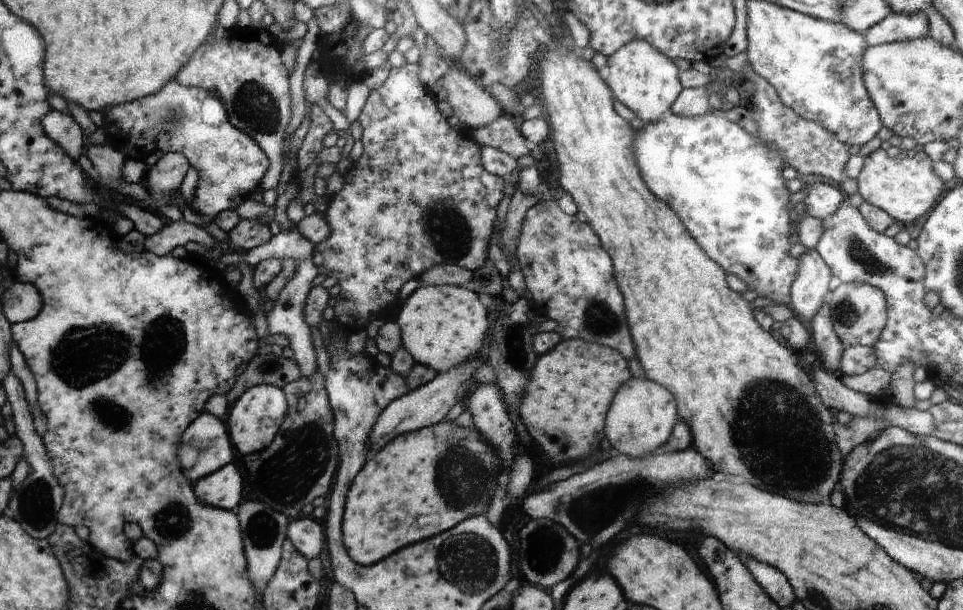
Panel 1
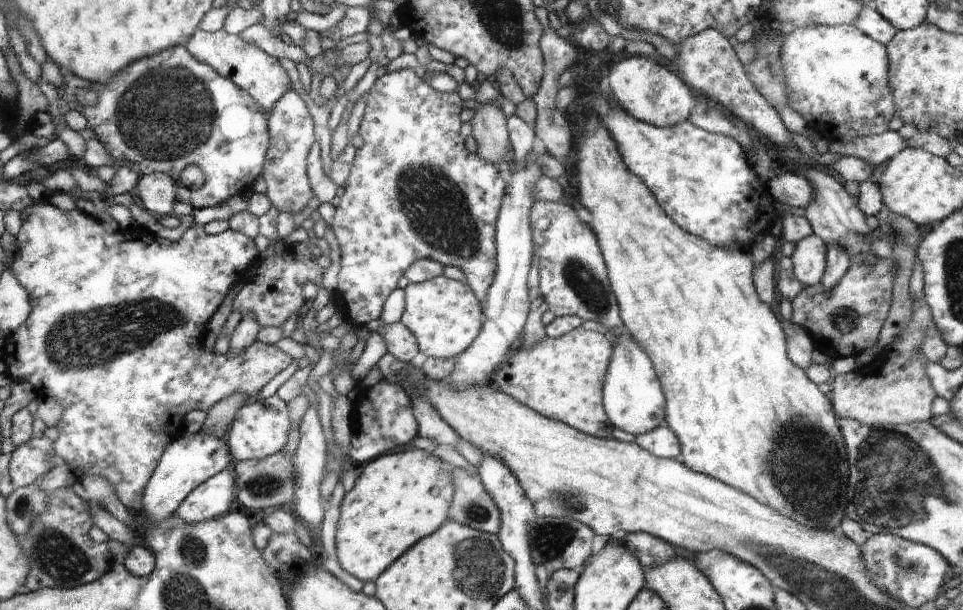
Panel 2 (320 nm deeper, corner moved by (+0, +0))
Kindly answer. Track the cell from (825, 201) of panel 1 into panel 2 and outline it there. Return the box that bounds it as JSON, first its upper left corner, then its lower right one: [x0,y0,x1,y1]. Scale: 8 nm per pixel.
[766,172,813,208]

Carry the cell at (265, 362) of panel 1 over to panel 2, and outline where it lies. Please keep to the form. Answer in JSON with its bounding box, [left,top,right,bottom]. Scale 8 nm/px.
[198,393,251,444]

